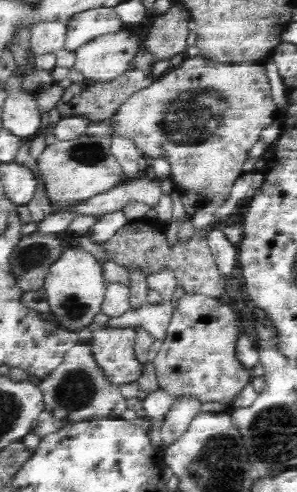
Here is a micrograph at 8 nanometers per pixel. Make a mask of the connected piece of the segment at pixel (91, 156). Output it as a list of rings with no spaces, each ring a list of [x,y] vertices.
[[[82,134],[68,141],[56,141],[46,146],[37,161],[40,176],[52,205],[70,207],[112,190],[124,182],[123,171],[111,152],[111,138]]]

